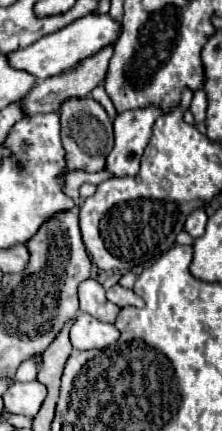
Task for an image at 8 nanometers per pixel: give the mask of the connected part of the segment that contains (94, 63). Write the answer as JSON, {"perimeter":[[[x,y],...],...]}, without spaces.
{"perimeter":[[[113,44],[101,48],[101,52],[93,54],[89,60],[83,60],[75,70],[59,76],[47,78],[43,84],[37,82],[23,100],[23,108],[29,114],[39,112],[55,112],[59,104],[71,96],[83,98],[105,80],[109,58],[113,56]]]}

